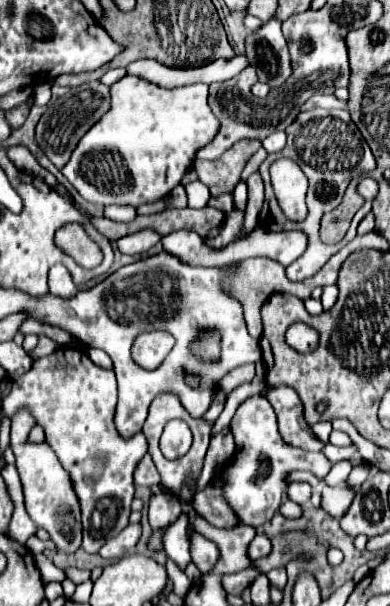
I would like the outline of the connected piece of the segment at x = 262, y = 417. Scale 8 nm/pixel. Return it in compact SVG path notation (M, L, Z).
M252 395L236 409L230 429L236 441L236 453L228 469L228 485L224 495L230 507L238 513L240 521L246 525L262 525L274 517L284 493L284 475L294 469L310 469L322 483L326 473L332 469L332 463L322 453L310 453L296 447L290 447L282 441L278 433L278 423L270 401L264 395Z

